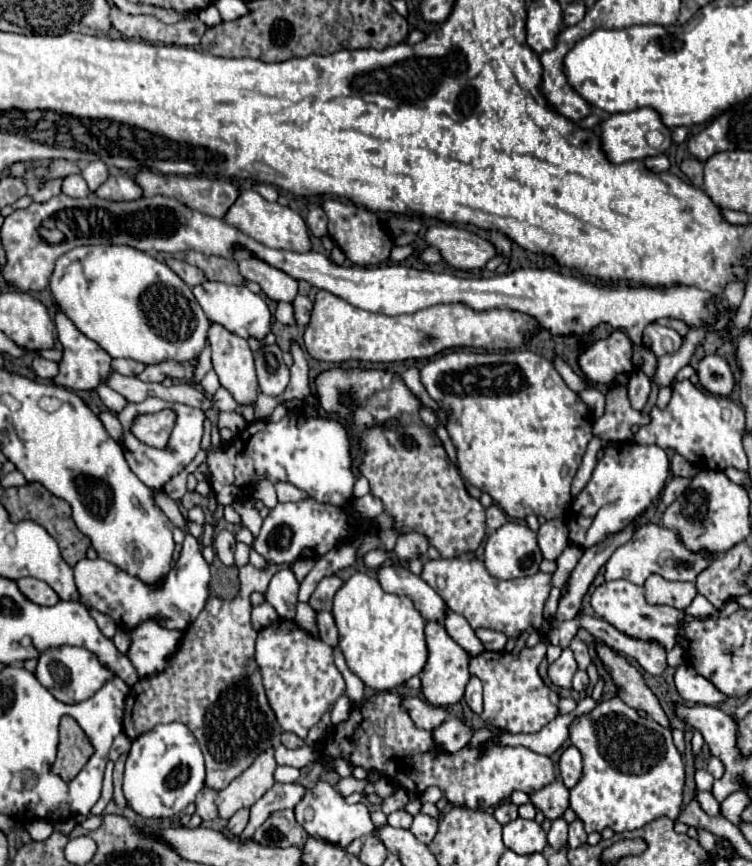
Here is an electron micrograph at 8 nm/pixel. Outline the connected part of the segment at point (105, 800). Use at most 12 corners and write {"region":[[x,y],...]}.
{"region":[[112,761],[106,767],[102,797],[94,805],[94,815],[102,815],[112,801]]}

